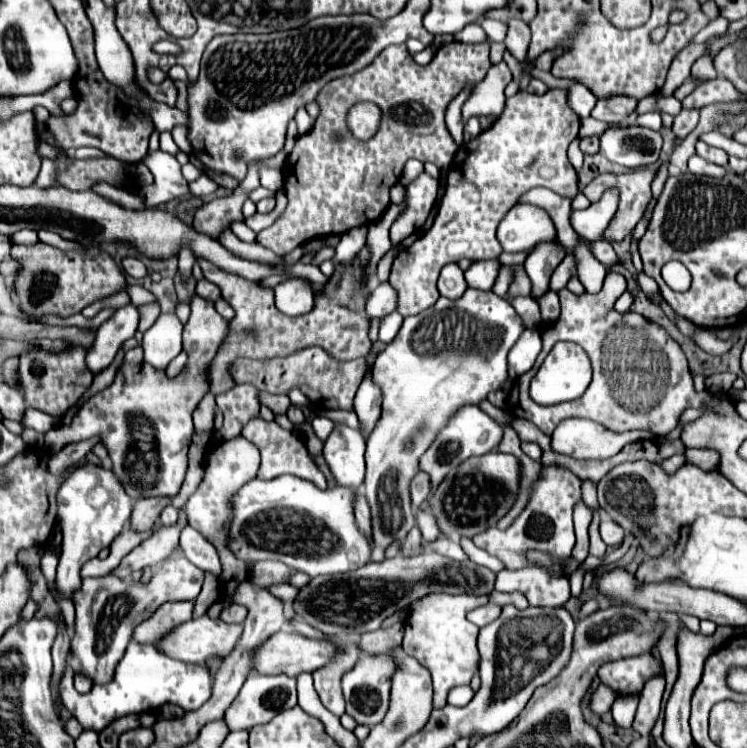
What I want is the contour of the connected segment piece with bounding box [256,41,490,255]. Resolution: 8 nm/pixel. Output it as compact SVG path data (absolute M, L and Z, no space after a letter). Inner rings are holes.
M452 41L448 45L442 45L434 59L428 65L416 65L412 57L408 55L406 45L392 45L384 49L366 69L338 77L324 85L322 93L318 95L320 103L320 117L316 119L314 129L307 134L299 136L292 152L288 156L288 163L293 167L292 175L288 175L284 181L288 205L284 213L268 227L258 233L258 243L272 249L276 255L284 255L298 245L304 243L304 239L314 239L314 237L326 237L326 235L342 235L344 231L362 227L376 219L380 219L388 207L388 191L392 183L400 179L402 167L408 159L416 157L422 163L430 161L438 167L446 167L454 159L454 139L450 137L446 125L444 125L444 111L448 103L462 91L464 85L468 83L478 83L482 77L486 77L486 71L490 69L490 43L478 43L478 45L466 45ZM360 101L372 101L382 109L382 121L378 125L378 131L372 139L368 141L358 141L346 123L346 115L352 105ZM338 133L342 141L332 141L332 135Z

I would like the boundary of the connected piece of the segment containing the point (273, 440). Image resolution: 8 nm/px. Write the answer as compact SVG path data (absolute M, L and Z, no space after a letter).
M252 419L244 425L242 435L248 441L252 441L258 447L260 455L262 455L262 463L260 463L260 469L258 469L258 479L274 479L274 477L280 477L280 475L288 473L288 475L296 475L300 479L306 479L306 481L314 483L318 489L326 489L324 475L320 473L320 469L310 459L306 443L302 441L302 437L296 435L294 431L282 429L276 421L268 423L264 419Z

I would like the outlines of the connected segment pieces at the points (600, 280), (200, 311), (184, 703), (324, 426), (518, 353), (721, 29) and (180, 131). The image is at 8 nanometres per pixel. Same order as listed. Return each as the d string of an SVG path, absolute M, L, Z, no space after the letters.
M580 243L576 247L574 255L578 257L578 279L582 281L582 285L586 287L588 293L598 293L598 289L602 289L602 285L604 285L604 277L606 277L608 269L598 259L592 257L586 243Z
M194 297L192 315L184 325L184 351L188 353L186 371L168 379L166 373L150 369L146 363L122 363L116 379L104 391L92 395L72 419L68 429L53 428L44 435L44 447L56 453L68 443L100 437L112 459L112 473L126 489L128 497L168 497L172 499L186 475L186 453L192 439L192 411L208 393L208 365L212 363L222 337L226 337L226 319L214 309L214 303Z
M130 643L122 661L116 665L112 681L104 685L94 685L90 693L80 695L74 688L74 669L71 668L71 654L67 658L65 673L60 679L60 699L64 707L80 721L84 729L102 731L112 721L140 713L140 711L154 711L166 703L182 707L186 713L200 709L211 696L212 678L208 668L203 665L184 664L184 662L170 659L168 655L160 653L154 645L138 645Z
M316 416L312 419L312 429L314 429L314 433L318 435L320 441L324 441L330 435L332 427L334 427L334 423L325 416Z
M526 329L526 333L516 341L508 355L508 375L518 379L522 373L530 371L538 353L542 349L542 339L536 329Z
M719 16L712 20L704 29L702 29L702 31L694 37L692 43L704 43L714 35L725 33L728 26L729 21L722 16Z
M176 125L176 127L172 129L172 135L174 135L174 141L176 141L176 145L180 147L180 151L184 151L184 153L192 153L190 143L188 143L188 139L186 139L186 127Z

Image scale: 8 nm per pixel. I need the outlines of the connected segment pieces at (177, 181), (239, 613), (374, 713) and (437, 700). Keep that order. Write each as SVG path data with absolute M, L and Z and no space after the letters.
M158 149L158 151L150 151L142 159L142 163L154 175L154 183L150 187L144 187L144 191L140 191L140 195L146 201L146 207L156 207L190 193L188 183L180 173L180 163L176 161L174 155Z
M226 605L220 613L220 619L224 623L242 623L246 619L246 607L244 605Z
M362 655L356 665L342 675L342 693L346 701L346 713L356 719L358 725L374 727L382 721L390 701L390 673L394 673L394 661L386 655Z
M432 593L430 597L424 597L420 601L414 601L410 605L410 617L404 625L403 650L416 657L431 674L433 686L433 707L444 707L446 695L456 685L466 685L474 671L478 669L478 627L472 625L466 619L468 609L474 609L478 605L484 605L488 597L484 595L468 595L468 593Z

